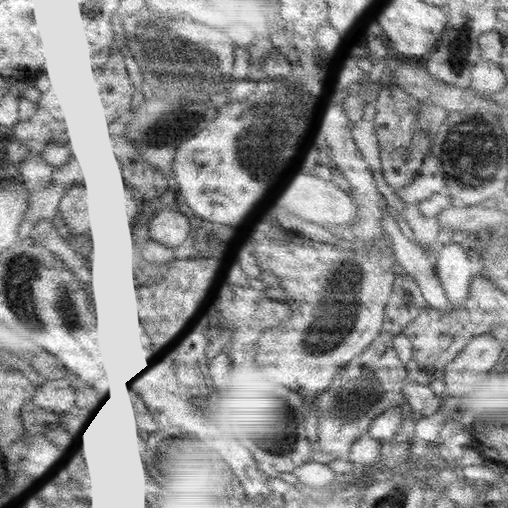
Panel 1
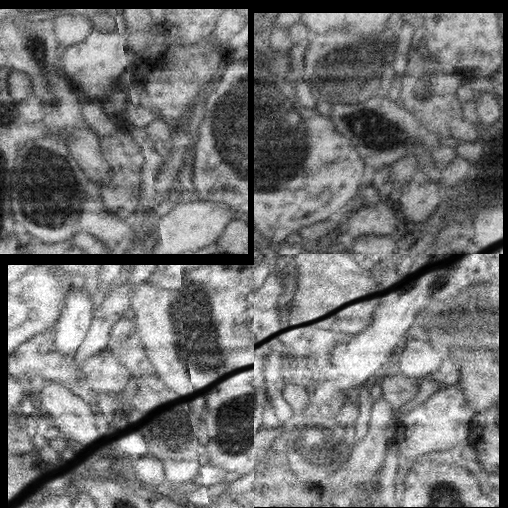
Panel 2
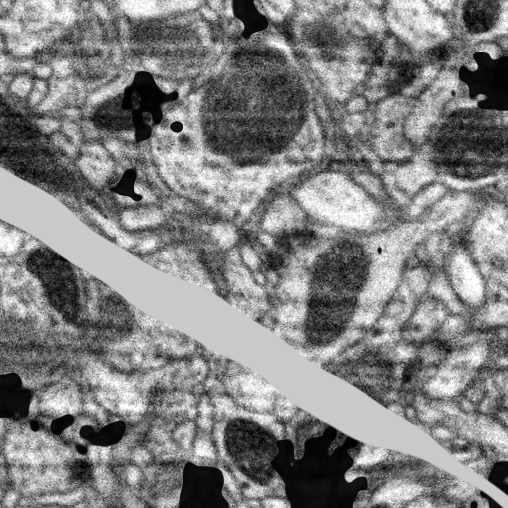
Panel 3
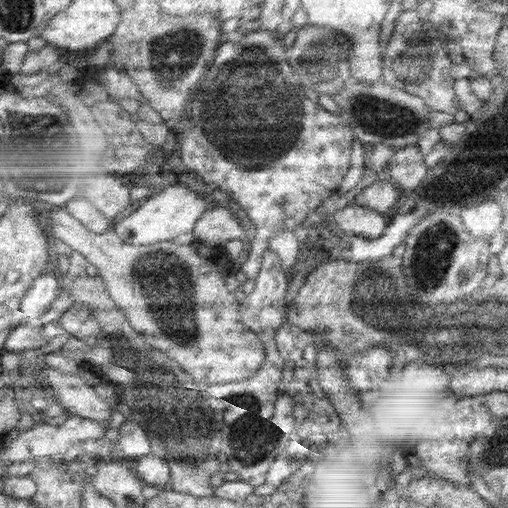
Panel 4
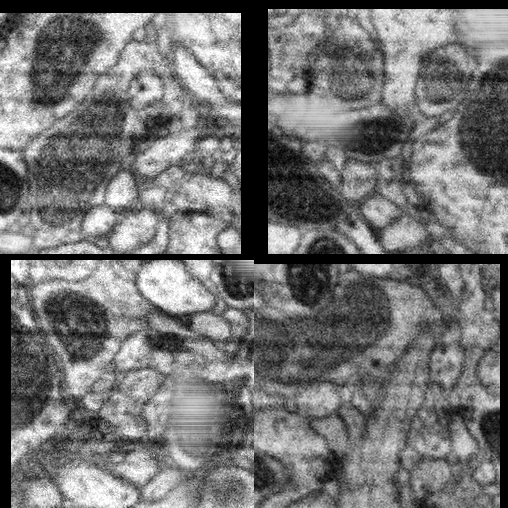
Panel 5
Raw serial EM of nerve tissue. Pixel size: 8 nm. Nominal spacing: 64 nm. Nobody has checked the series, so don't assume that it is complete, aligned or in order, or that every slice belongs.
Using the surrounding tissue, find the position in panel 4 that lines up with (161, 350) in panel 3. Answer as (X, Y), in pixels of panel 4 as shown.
(322, 323)

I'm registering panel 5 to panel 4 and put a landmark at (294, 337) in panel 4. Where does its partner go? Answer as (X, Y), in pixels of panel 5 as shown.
(447, 355)

